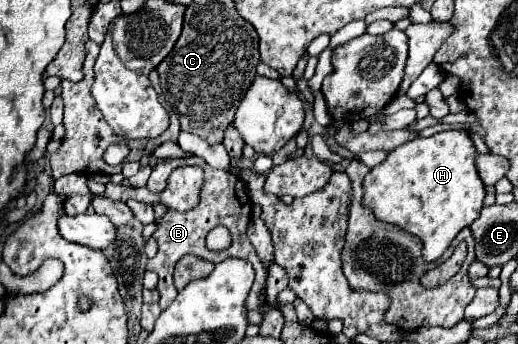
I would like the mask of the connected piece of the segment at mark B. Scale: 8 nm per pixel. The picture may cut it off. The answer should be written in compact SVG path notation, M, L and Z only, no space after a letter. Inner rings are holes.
M191 157L191 159L171 159L171 161L159 161L157 167L153 169L149 181L147 181L147 189L153 191L153 193L161 193L165 187L167 187L167 179L169 175L177 169L177 167L185 167L185 165L197 165L203 169L205 173L205 179L203 179L203 185L201 185L201 193L199 193L199 205L191 211L185 211L185 213L179 213L179 211L167 211L159 221L157 221L157 231L153 233L153 239L157 241L157 255L153 259L147 261L147 271L155 271L159 275L159 285L157 285L157 291L161 295L159 299L159 305L161 309L165 309L175 297L177 297L177 289L173 285L173 269L177 265L177 261L183 257L183 255L195 255L199 259L205 259L205 261L211 261L211 263L221 263L229 257L239 257L239 259L245 259L253 265L255 269L255 283L257 283L257 289L251 289L247 299L245 299L245 307L247 311L253 311L259 307L259 299L263 295L263 287L265 287L265 279L267 279L267 273L263 269L263 263L259 261L251 241L247 239L247 225L251 221L251 199L245 191L245 185L235 177L231 175L229 171L219 171L219 169L213 169L209 167L201 157ZM217 225L225 225L231 235L233 235L233 247L229 247L227 251L221 251L221 253L213 253L205 247L205 235L217 227Z

